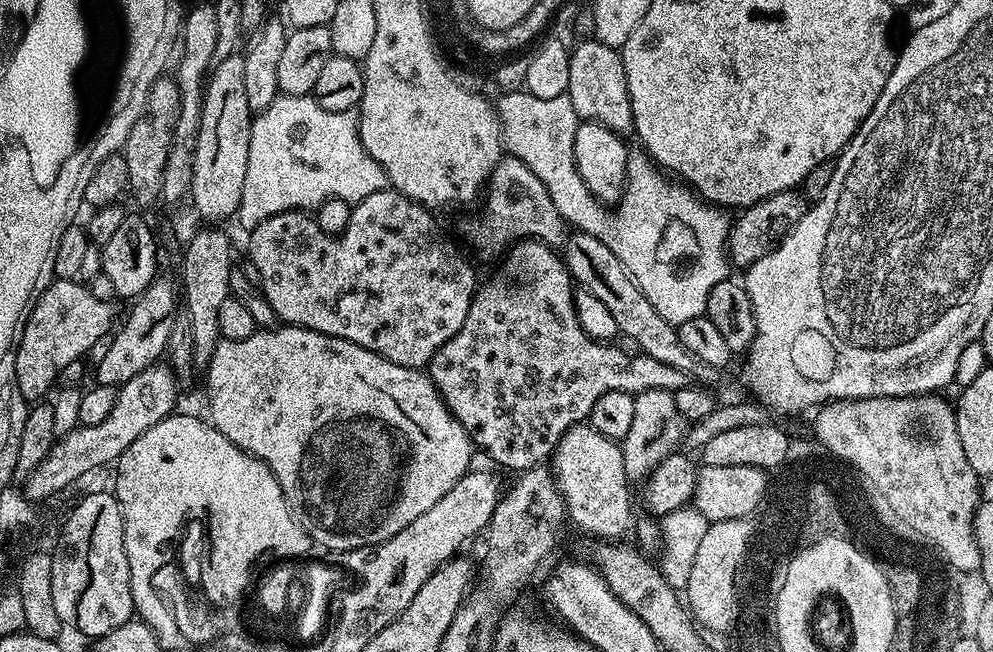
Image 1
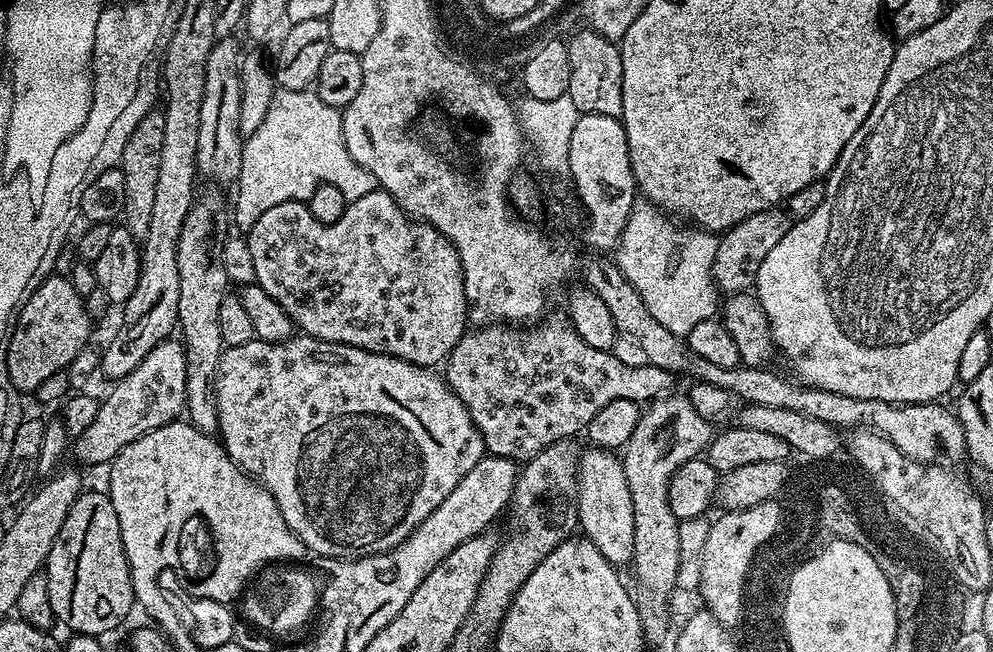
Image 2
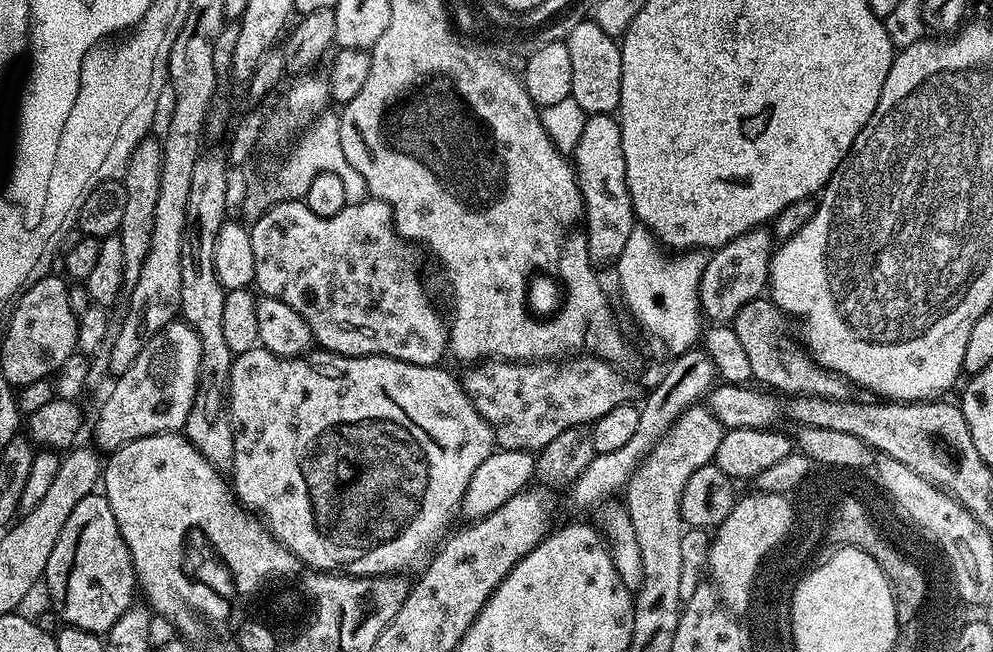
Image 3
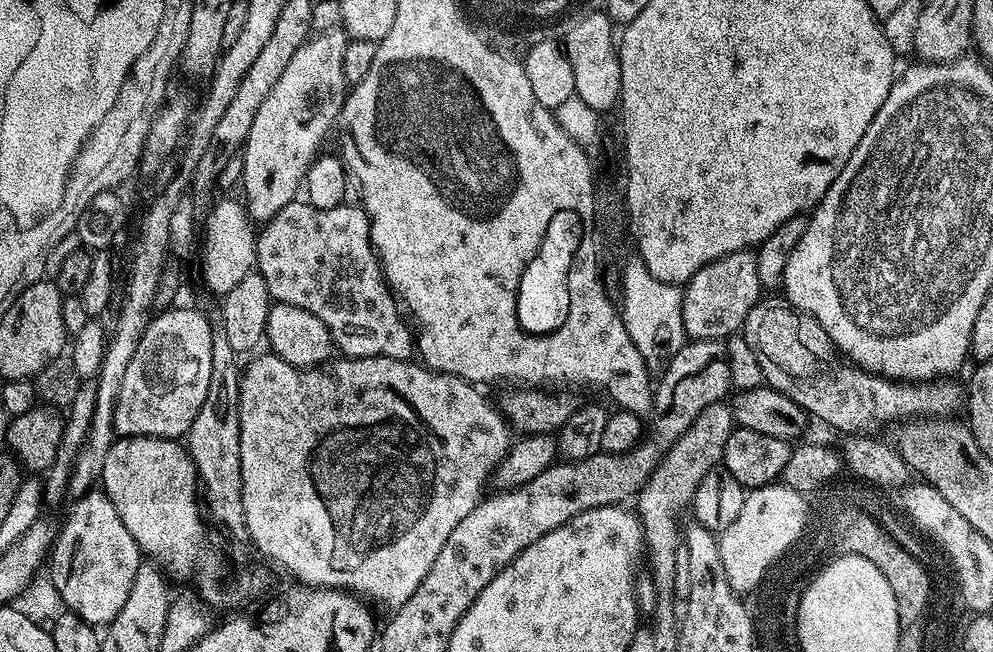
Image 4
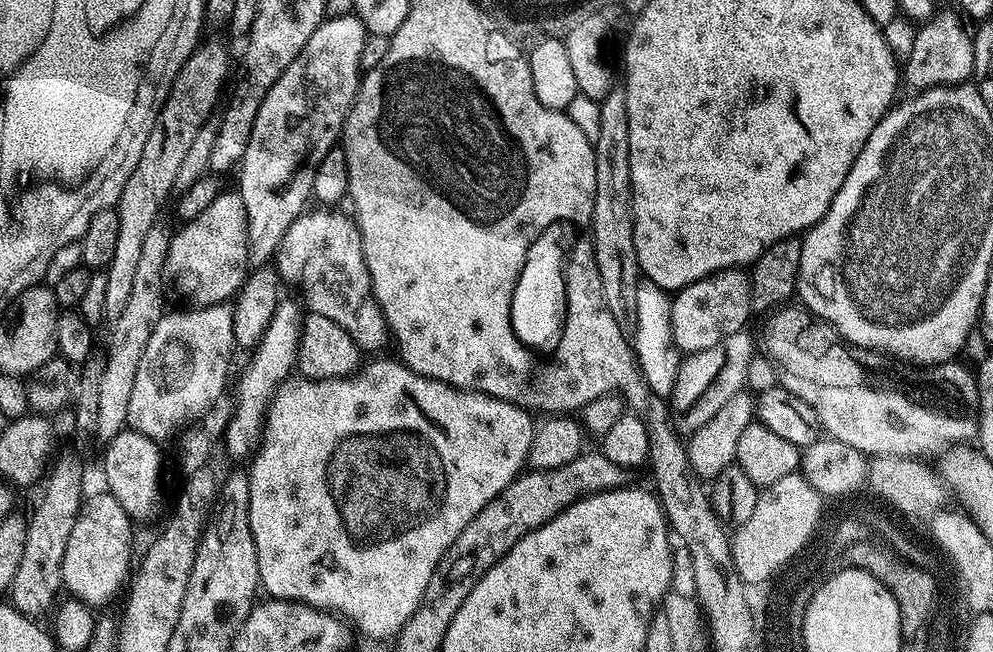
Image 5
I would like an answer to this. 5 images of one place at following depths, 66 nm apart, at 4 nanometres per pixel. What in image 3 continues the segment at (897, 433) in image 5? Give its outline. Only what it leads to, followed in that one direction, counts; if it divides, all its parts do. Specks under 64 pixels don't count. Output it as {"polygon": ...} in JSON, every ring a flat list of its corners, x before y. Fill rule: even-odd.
{"polygon":[[757,298,746,302,742,310,731,320,734,334,742,341,746,355,750,357,750,370,761,385,793,396,817,396,827,400,846,400,850,396,850,385,842,376,822,367,819,359,806,354,796,345,788,329,789,317,770,298],[812,359,812,360,811,360],[769,384,769,385,768,385]]}

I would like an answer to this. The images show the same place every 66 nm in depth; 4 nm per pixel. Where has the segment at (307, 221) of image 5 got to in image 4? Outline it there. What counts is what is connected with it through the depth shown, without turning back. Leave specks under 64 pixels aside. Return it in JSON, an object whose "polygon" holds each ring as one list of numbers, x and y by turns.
{"polygon":[[307,202,287,204,277,216,259,229,255,271,266,278,266,290,270,290,275,303,310,310,310,314,314,314,314,318,318,318,318,322,330,330,333,345,339,351,341,348,345,357,385,356,395,360,412,360,414,332,401,305,392,295,392,289,384,280,380,258,372,247,372,221,363,207,351,206,351,203,345,202,334,210,318,210]]}

